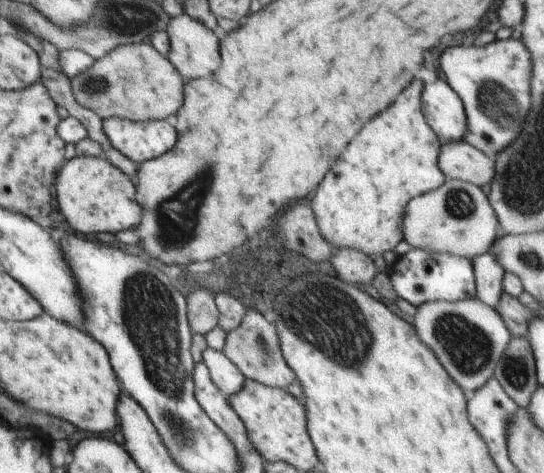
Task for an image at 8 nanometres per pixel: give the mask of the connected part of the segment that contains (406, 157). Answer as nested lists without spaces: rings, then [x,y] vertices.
[[[413,80],[409,88],[397,96],[395,104],[389,106],[389,110],[367,122],[321,182],[313,198],[313,212],[323,238],[333,242],[337,250],[354,248],[372,258],[393,250],[404,239],[403,219],[408,202],[434,191],[444,183],[445,176],[438,167],[441,144],[439,137],[424,119],[422,104],[419,104],[421,90],[423,82]]]

